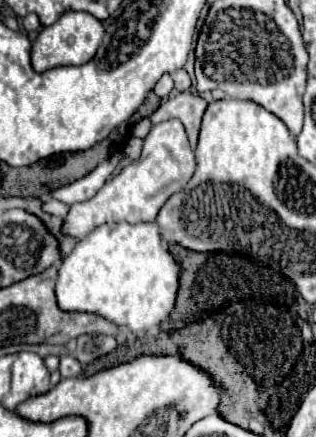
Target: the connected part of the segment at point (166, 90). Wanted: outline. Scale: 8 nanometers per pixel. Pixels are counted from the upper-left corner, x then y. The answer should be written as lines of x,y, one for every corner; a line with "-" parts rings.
164,74
164,76
158,80
158,84
154,86
154,92
156,92
160,98
166,98
166,96
172,92
172,88
174,88
172,76
170,76
170,74

